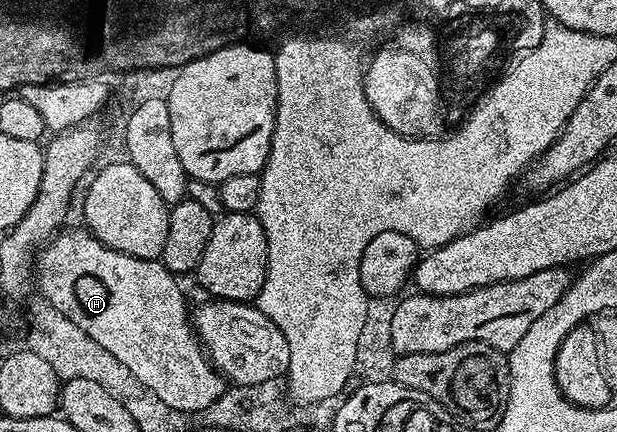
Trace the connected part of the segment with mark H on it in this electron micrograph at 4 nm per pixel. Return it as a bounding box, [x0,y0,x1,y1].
[33,229,225,413]

